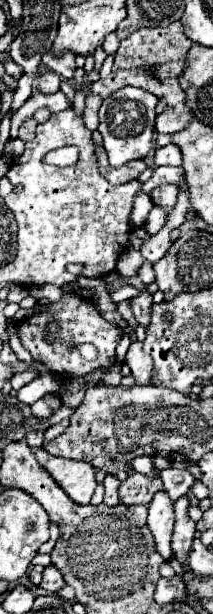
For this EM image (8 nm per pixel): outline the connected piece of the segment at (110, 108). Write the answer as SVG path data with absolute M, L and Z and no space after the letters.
M122 87L116 93L112 93L110 97L106 97L102 101L102 107L98 111L98 131L102 133L104 139L104 149L108 153L108 161L112 167L122 167L124 163L132 161L132 159L144 159L150 149L154 147L154 109L156 109L158 99L140 89L140 87Z

